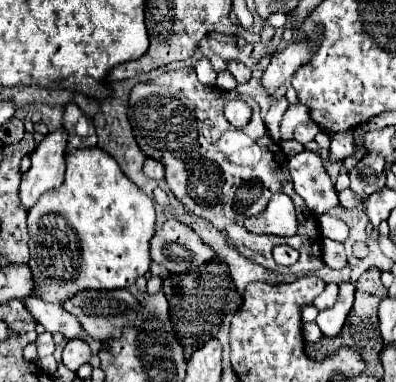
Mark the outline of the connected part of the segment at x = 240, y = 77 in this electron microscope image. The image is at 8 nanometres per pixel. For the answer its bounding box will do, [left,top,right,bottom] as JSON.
[227,60,251,84]

